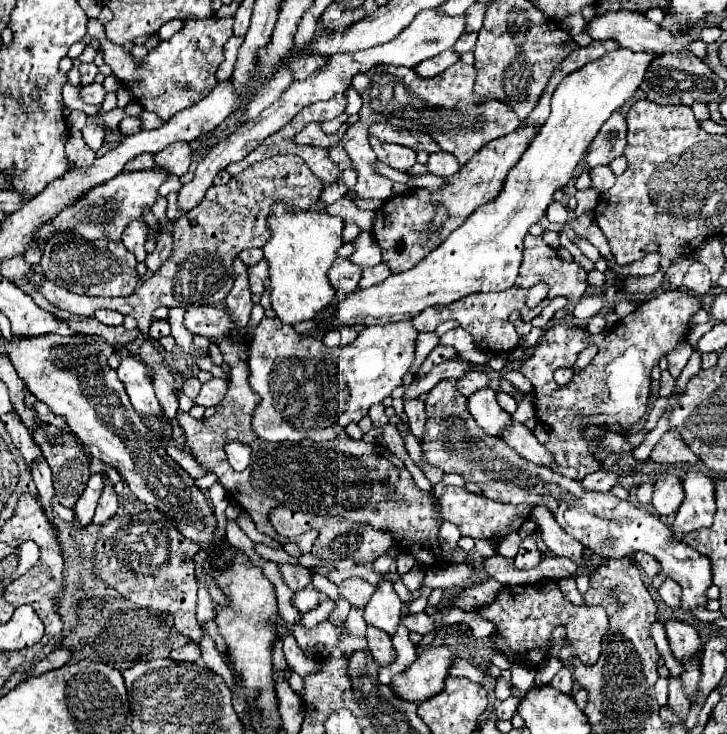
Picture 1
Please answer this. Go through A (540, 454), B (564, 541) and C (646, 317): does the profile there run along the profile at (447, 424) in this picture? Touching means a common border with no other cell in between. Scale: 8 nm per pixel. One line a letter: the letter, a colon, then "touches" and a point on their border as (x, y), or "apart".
A: touches (521, 456)
B: touches (560, 524)
C: touches (564, 475)

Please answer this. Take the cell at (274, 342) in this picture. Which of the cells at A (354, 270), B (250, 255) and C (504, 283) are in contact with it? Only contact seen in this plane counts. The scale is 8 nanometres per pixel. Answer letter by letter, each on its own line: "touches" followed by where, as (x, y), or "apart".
A: apart
B: apart
C: touches (386, 323)

